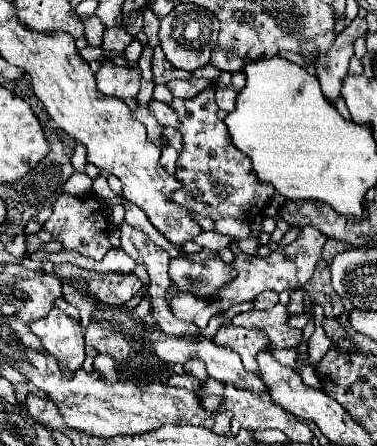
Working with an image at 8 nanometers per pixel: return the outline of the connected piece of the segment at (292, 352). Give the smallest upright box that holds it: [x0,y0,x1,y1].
[272,348,297,368]

